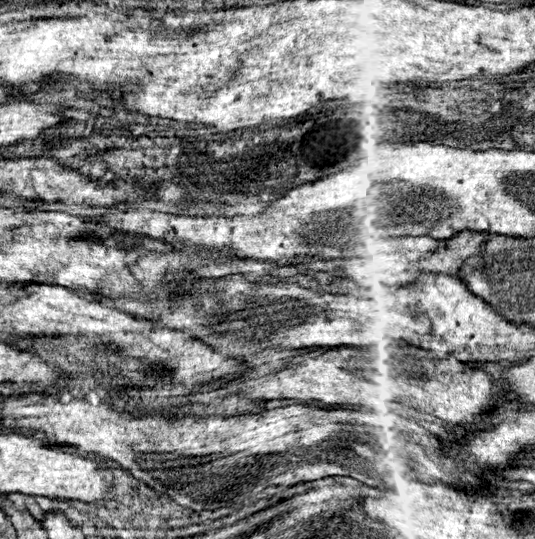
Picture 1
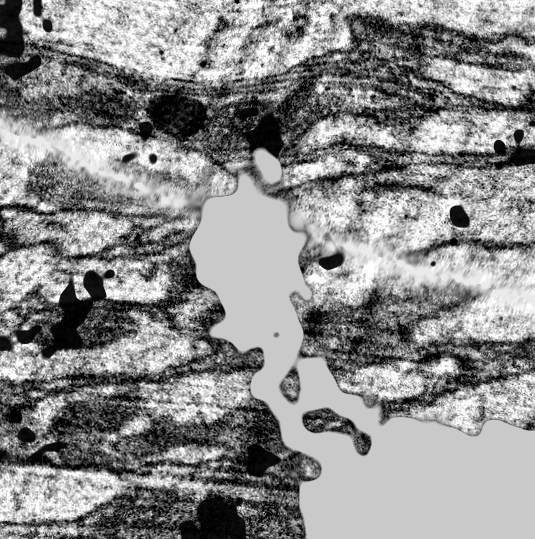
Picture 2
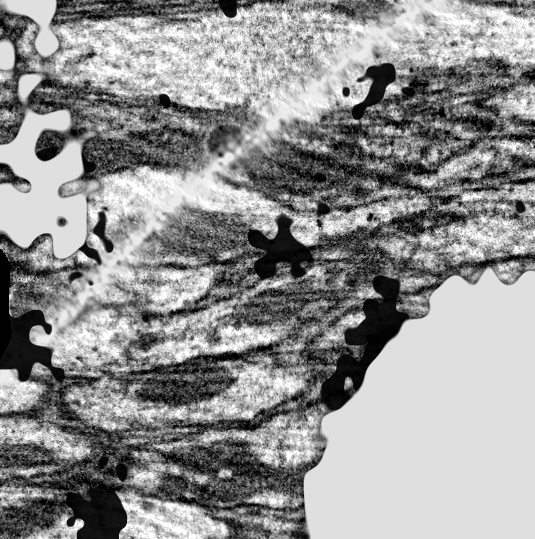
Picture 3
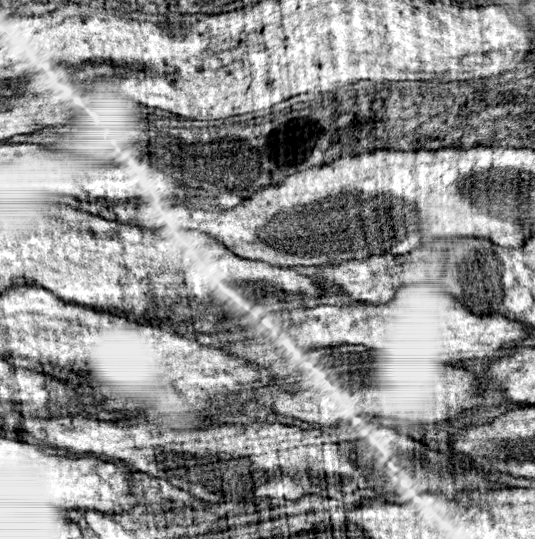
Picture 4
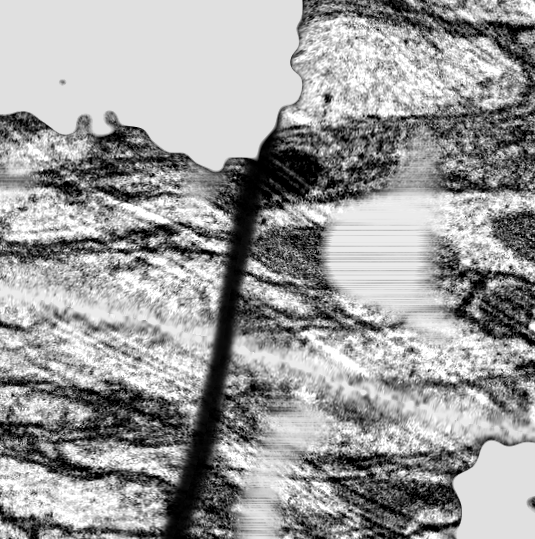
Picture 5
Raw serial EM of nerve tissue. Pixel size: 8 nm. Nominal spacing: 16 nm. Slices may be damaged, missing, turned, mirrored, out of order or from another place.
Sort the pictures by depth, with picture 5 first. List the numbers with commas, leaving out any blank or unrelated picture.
5, 4, 2, 1, 3

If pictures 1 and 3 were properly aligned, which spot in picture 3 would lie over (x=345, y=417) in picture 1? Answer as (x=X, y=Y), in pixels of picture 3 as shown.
(x=237, y=437)

